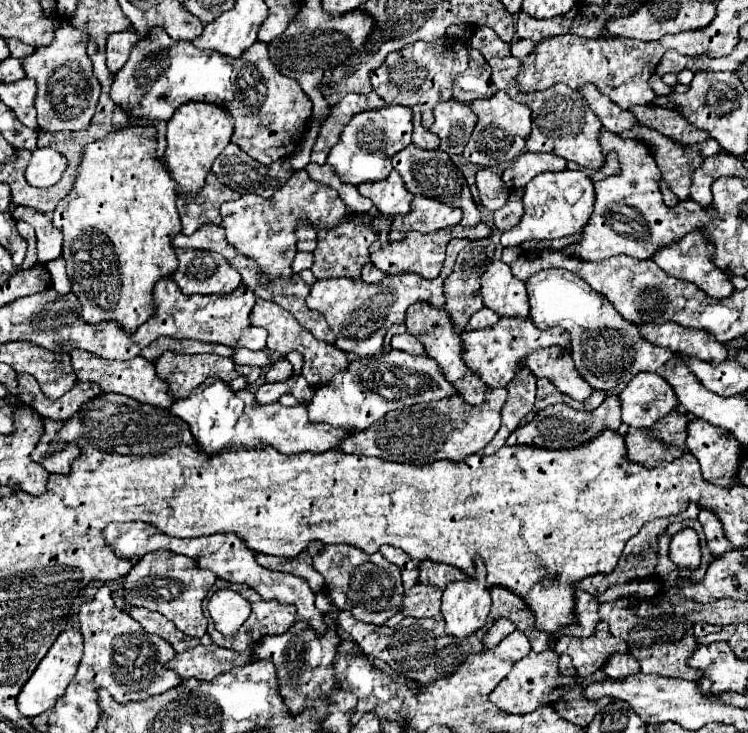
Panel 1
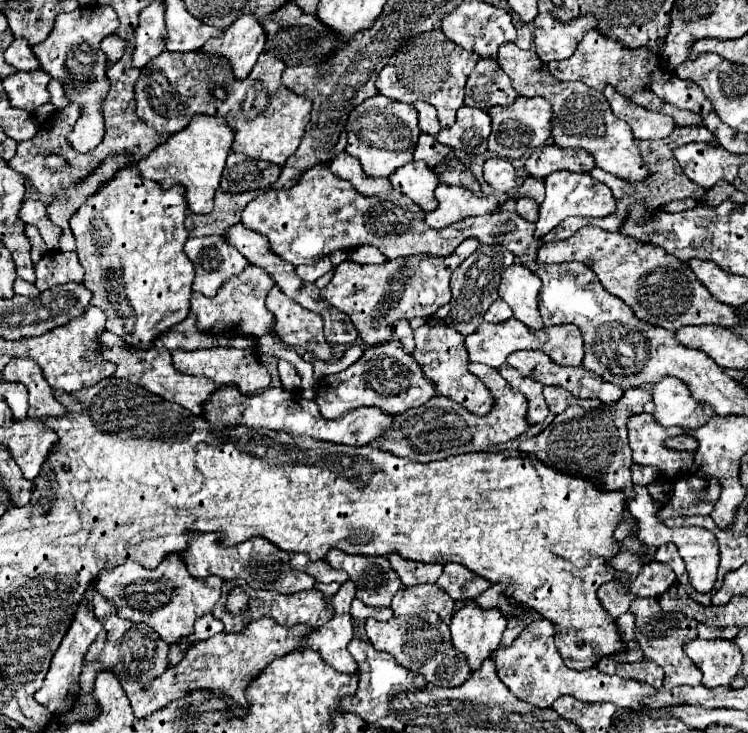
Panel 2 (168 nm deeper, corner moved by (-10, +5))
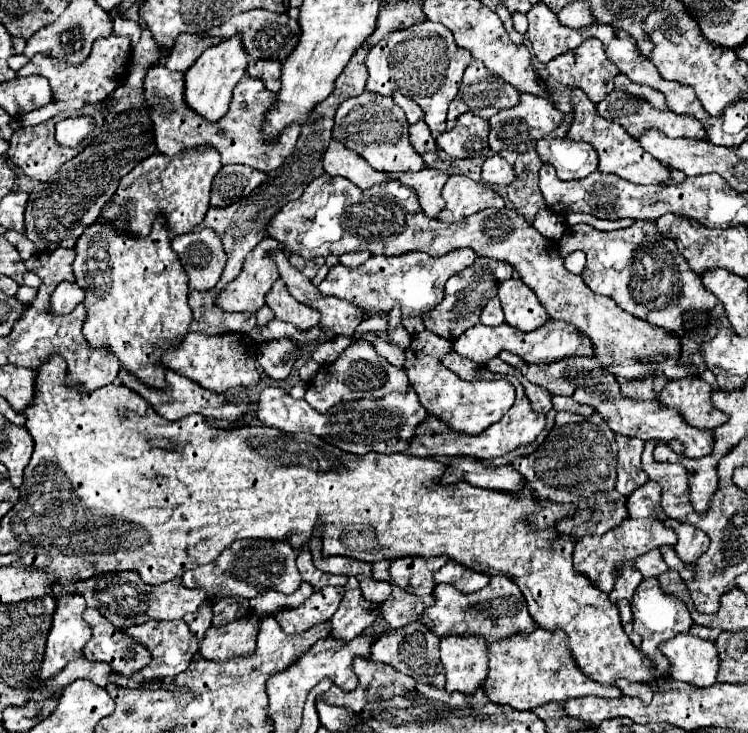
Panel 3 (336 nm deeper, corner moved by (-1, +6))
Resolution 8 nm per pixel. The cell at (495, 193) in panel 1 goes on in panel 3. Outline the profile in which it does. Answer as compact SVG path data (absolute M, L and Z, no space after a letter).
M499 153L485 159L481 169L481 181L485 181L487 185L509 185L513 179L513 167Z

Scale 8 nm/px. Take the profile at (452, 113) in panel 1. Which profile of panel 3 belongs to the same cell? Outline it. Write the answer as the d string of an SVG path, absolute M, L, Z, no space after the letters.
M463 113L457 117L455 127L437 137L439 149L451 157L485 159L489 155L489 121L475 117L473 113Z

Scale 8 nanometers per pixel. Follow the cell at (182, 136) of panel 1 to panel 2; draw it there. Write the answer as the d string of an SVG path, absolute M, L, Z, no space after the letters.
M196 116L180 134L170 136L162 146L152 150L152 154L140 158L136 166L142 178L154 180L164 188L172 188L174 184L184 186L190 212L208 214L214 208L214 192L220 184L222 170L230 154L232 138L234 130L228 128L224 118Z

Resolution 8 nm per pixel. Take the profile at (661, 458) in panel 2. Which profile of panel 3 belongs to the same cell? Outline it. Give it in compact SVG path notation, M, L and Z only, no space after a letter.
M499 353L499 357L521 371L527 381L545 387L549 393L559 393L565 397L571 397L577 403L585 403L599 411L609 427L625 437L639 437L639 439L679 439L685 443L685 455L687 457L703 457L703 453L711 453L711 431L707 429L693 429L689 427L675 409L663 409L657 399L653 401L631 401L625 399L619 393L619 383L613 375L607 375L601 371L601 365L593 357L567 357L555 363L545 365L531 365L523 361L521 357L515 357L515 353Z

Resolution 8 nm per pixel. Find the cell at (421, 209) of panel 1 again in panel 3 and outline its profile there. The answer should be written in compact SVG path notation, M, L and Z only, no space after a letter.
M451 175L441 197L445 199L445 209L437 215L437 221L441 223L459 223L481 209L501 209L505 205L493 189L463 175Z

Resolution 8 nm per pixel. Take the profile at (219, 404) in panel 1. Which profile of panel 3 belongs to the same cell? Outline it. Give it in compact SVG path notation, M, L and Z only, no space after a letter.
M265 387L259 395L255 417L267 427L275 427L285 433L305 431L329 441L331 445L335 443L339 449L347 453L365 455L369 451L375 453L405 451L407 437L411 437L415 425L419 425L427 417L427 411L419 405L419 399L415 397L415 391L411 387L407 393L391 393L379 401L359 399L339 403L331 407L327 413L317 413L315 409L311 409L311 405L307 405L305 399L297 401L279 387Z

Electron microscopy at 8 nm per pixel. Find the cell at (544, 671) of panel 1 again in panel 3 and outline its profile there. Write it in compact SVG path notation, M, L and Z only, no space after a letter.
M535 627L531 633L513 633L505 639L499 639L491 643L489 647L489 675L487 675L487 695L491 701L501 703L501 705L511 705L515 709L535 709L539 705L545 705L549 701L561 701L565 703L567 699L577 699L585 695L595 695L595 697L619 697L623 695L619 687L615 685L599 685L597 681L591 681L583 673L579 673L571 651L567 649L567 635L561 629L543 629Z

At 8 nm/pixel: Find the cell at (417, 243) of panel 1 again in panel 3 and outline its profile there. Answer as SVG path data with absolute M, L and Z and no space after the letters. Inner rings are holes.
M323 173L305 187L297 201L289 201L269 219L267 233L283 245L285 253L299 255L303 259L353 251L369 251L371 255L403 255L409 251L423 251L431 257L439 257L453 249L471 247L477 255L509 261L519 277L533 289L549 319L567 321L587 335L593 343L593 357L617 379L633 381L657 375L683 379L695 375L695 367L681 361L679 337L629 315L619 309L611 297L591 293L581 275L565 269L553 241L545 239L515 209L483 209L461 223L447 225L437 219L429 219L423 209L419 209L413 189L407 189L395 179L363 191L343 177ZM653 355L665 355L665 359L655 361Z

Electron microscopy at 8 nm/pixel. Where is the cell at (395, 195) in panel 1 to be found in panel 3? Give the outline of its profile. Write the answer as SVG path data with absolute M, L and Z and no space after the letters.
M425 167L421 171L399 173L399 181L415 191L419 205L427 217L437 217L437 213L443 209L441 189L443 189L447 177L449 177L447 173L433 169L433 167Z

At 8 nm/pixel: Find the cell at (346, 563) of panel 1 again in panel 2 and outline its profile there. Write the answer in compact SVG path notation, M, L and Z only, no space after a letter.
M330 550L326 562L332 568L348 572L350 580L356 582L356 598L366 606L390 606L392 596L400 590L402 582L382 556L352 556L340 550Z

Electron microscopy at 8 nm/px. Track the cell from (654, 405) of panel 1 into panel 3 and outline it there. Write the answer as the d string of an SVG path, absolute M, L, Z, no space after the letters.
M699 377L677 379L663 387L659 393L659 403L667 409L677 409L691 427L715 429L715 425L721 425L727 417L711 405L711 391L713 387Z

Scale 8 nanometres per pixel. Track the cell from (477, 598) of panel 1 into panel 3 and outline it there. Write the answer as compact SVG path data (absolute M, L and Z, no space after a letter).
M447 635L441 639L441 661L447 675L447 691L471 695L487 677L489 645L475 635Z

